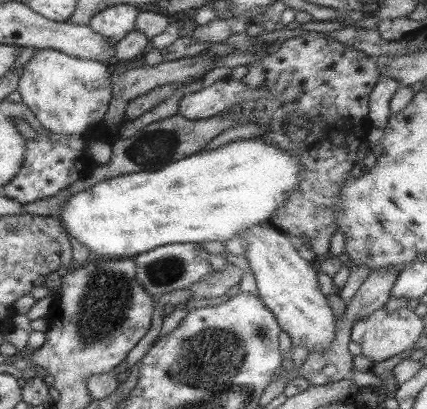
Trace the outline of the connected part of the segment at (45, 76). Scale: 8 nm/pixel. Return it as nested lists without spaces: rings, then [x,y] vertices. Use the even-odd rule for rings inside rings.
[[[36,49],[23,68],[17,92],[43,128],[58,136],[73,136],[104,122],[112,99],[112,65],[67,56],[59,50]]]

